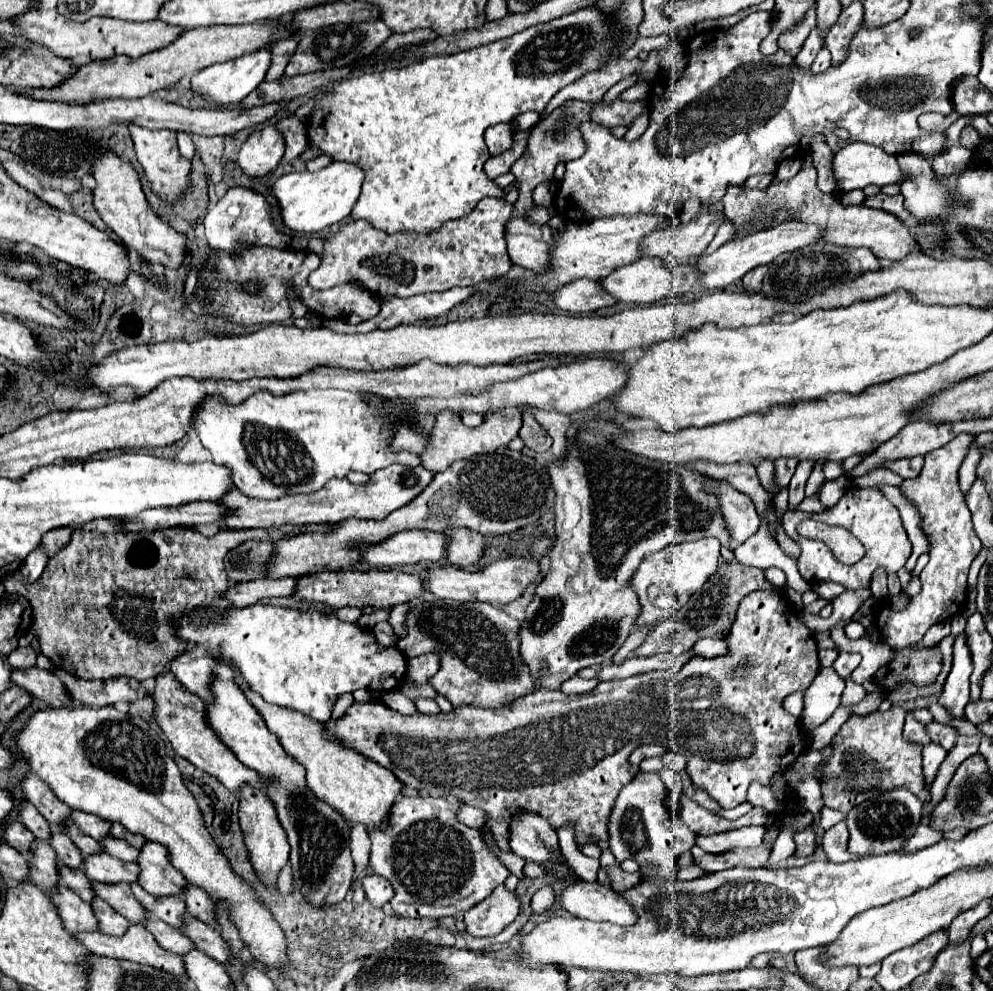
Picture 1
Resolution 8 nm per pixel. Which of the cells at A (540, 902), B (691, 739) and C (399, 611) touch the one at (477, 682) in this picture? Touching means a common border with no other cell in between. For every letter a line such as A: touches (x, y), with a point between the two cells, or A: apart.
A: apart
B: touches (496, 707)
C: touches (405, 625)

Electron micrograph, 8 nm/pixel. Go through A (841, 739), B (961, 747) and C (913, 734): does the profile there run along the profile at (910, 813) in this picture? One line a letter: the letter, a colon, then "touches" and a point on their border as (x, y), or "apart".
A: touches (883, 792)
B: touches (921, 810)
C: apart

